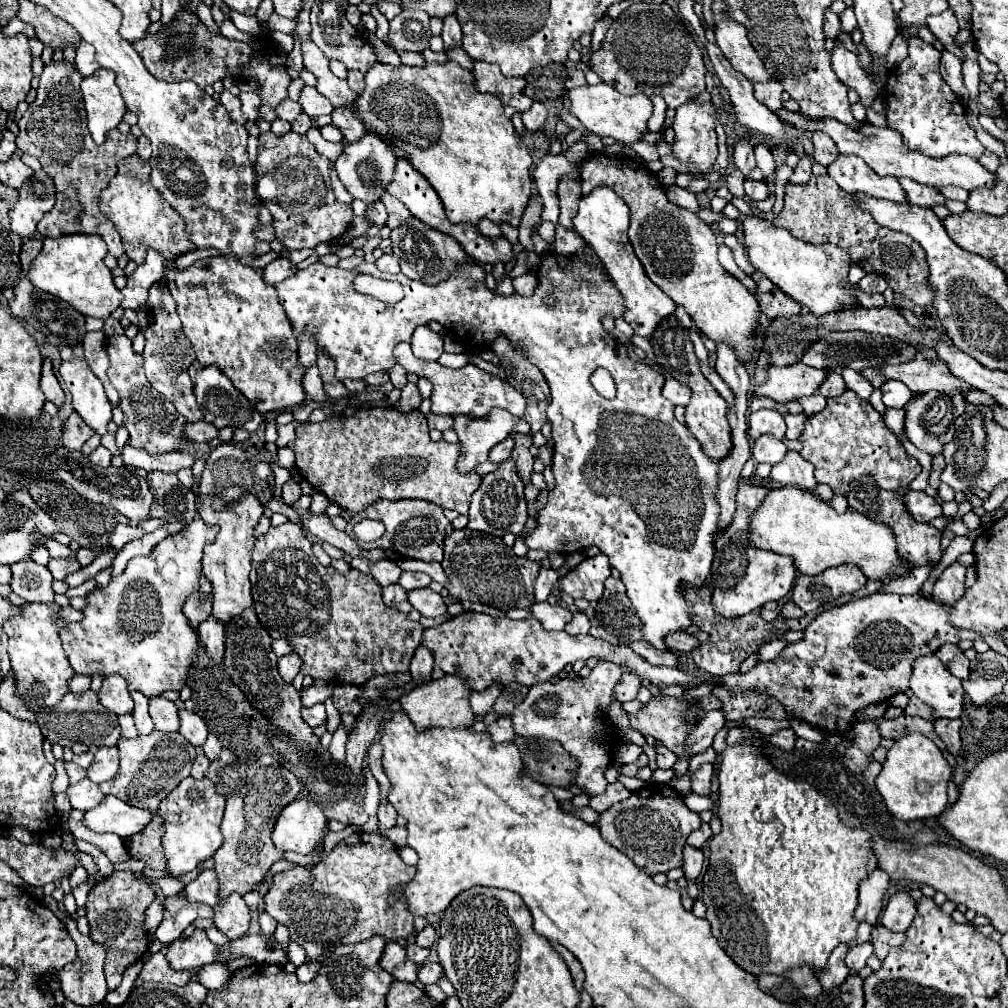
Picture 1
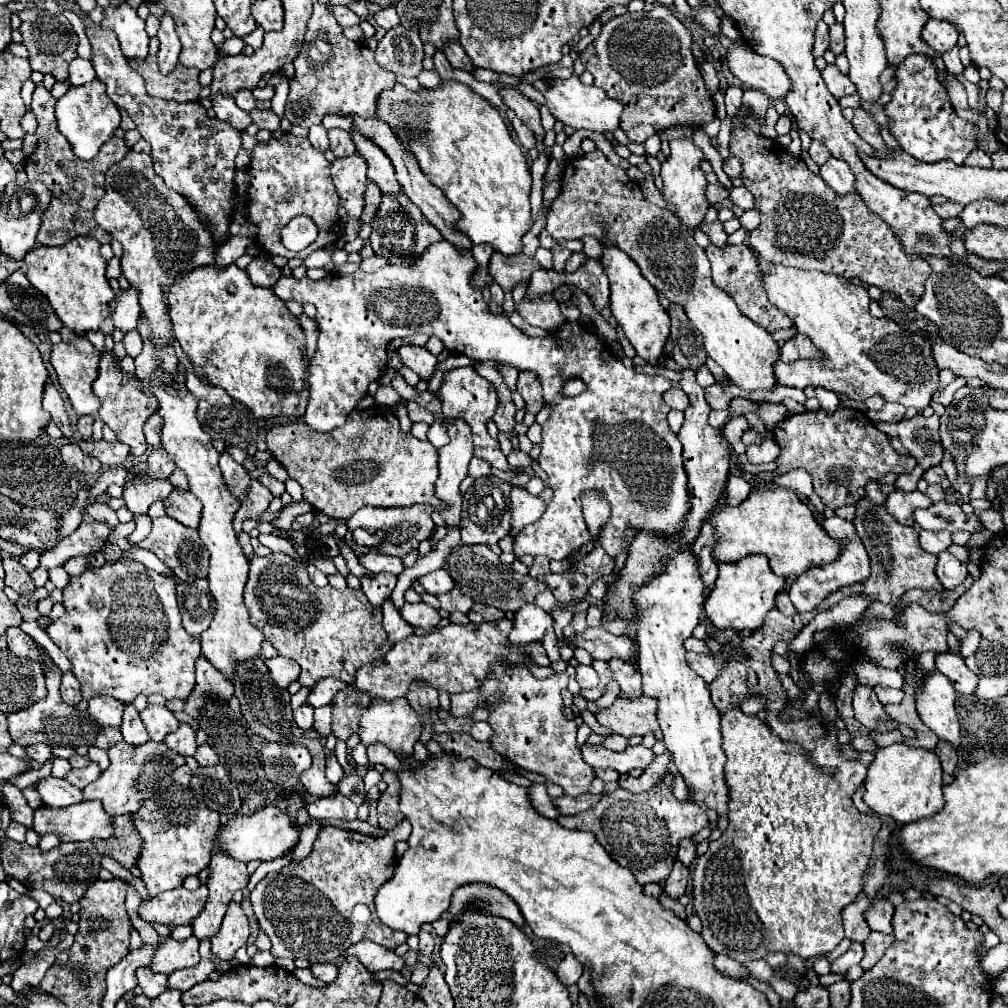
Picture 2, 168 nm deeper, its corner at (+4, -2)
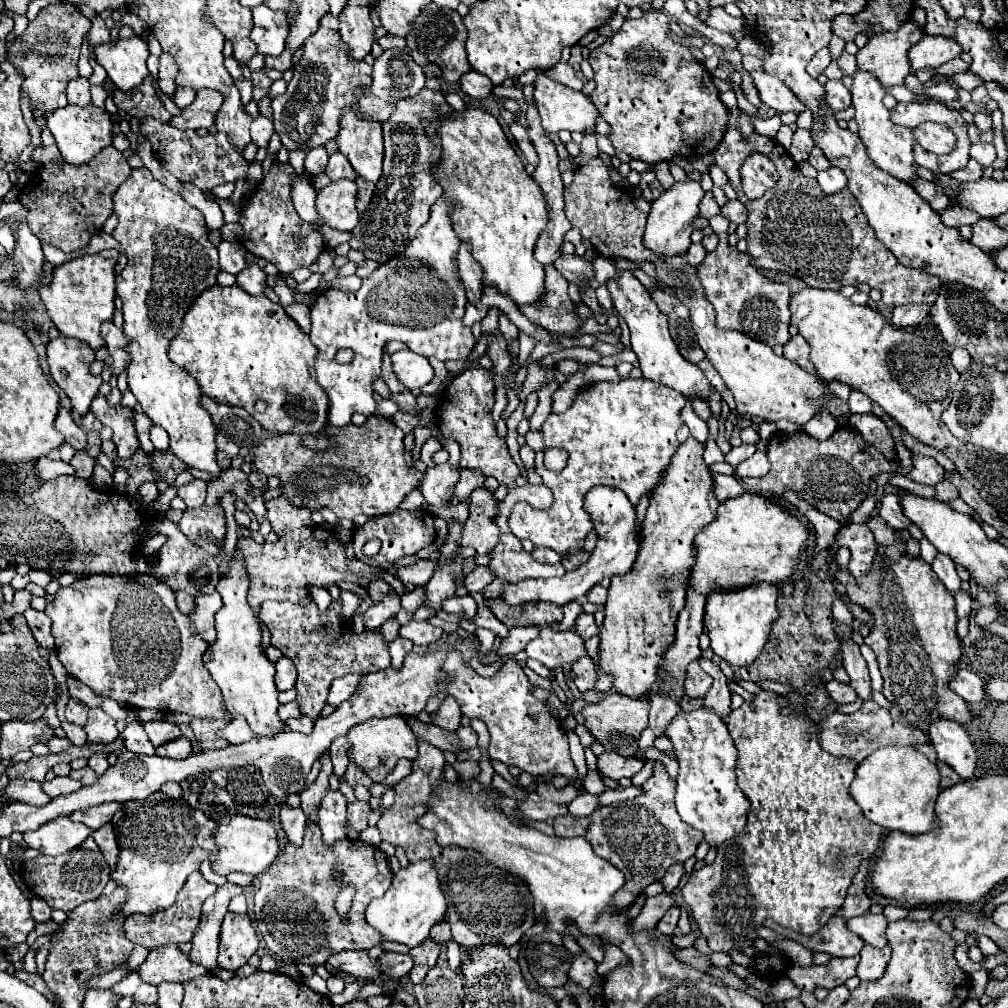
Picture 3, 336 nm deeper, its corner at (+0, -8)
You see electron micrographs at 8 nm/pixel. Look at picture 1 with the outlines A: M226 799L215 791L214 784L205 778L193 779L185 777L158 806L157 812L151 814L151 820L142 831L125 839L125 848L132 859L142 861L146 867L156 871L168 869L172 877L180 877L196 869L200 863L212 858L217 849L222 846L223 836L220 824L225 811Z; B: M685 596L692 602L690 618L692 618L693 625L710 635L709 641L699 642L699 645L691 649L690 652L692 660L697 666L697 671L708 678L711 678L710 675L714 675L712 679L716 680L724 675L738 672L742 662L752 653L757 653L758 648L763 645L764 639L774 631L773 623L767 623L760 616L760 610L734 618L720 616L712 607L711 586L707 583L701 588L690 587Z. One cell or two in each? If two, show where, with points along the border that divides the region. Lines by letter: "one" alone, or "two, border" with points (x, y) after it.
A: two, border (157, 812), (163, 823), (163, 833), (160, 840), (166, 868)
B: one

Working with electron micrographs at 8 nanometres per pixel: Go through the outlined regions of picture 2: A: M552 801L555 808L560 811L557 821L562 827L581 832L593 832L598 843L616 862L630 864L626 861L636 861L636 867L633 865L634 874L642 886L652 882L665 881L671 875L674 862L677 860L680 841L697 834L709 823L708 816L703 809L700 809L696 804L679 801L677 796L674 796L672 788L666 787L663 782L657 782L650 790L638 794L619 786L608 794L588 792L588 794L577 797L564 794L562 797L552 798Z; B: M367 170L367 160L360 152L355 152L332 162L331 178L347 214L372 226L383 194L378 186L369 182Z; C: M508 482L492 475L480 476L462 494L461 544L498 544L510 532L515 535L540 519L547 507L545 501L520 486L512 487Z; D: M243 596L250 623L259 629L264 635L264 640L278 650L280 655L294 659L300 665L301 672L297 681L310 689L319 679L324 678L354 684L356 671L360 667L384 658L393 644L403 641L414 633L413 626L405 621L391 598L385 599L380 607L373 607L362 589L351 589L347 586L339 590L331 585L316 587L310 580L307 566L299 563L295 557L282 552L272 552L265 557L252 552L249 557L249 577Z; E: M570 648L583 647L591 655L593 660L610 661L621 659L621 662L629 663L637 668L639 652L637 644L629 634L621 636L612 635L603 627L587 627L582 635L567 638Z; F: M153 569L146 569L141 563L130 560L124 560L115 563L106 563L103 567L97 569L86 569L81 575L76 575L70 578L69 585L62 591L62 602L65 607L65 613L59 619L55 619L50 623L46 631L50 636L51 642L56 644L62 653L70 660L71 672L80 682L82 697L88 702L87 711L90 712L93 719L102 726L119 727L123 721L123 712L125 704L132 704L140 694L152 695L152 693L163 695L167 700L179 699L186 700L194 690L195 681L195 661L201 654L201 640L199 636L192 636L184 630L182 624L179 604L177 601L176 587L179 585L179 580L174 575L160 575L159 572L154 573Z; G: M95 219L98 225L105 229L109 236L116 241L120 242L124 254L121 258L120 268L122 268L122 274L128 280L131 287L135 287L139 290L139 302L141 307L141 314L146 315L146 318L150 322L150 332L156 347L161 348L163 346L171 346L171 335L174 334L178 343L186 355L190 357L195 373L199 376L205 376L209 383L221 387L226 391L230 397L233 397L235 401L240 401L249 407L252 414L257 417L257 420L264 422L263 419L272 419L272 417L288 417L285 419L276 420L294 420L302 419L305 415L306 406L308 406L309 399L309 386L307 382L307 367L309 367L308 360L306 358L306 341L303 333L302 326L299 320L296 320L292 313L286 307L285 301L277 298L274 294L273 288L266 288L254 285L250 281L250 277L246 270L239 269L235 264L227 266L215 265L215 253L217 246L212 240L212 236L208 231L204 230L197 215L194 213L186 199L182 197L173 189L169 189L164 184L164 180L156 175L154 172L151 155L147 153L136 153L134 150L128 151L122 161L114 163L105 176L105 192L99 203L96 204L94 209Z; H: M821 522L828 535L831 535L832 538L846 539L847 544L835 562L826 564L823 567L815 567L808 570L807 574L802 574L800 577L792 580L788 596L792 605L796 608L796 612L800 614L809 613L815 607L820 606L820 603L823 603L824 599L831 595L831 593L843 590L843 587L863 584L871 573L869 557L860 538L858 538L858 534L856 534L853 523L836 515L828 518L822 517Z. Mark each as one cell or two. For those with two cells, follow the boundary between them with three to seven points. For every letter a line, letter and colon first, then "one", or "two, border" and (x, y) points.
A: two, border (603, 794), (600, 800), (590, 809), (574, 814), (560, 814)
B: two, border (369, 182), (363, 196), (363, 210), (358, 217)
C: two, border (513, 487), (508, 496), (511, 510), (511, 531)
D: two, border (380, 607), (382, 613), (381, 626), (393, 643)
E: one
F: two, border (87, 700), (91, 696), (106, 694), (124, 704)
G: two, border (213, 263), (192, 268), (166, 290), (168, 317), (173, 333)
H: one

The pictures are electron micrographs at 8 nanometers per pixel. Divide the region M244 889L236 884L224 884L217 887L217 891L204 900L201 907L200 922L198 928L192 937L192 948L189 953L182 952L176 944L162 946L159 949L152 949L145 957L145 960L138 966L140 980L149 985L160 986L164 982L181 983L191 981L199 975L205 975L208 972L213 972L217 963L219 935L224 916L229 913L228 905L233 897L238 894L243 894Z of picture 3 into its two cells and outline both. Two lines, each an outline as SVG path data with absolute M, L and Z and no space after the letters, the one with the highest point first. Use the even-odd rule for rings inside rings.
M224 884L204 900L200 922L192 937L192 948L187 953L193 964L213 972L217 963L219 935L224 916L229 913L228 905L233 897L243 894L244 889L236 884Z
M176 944L152 949L136 971L141 981L154 986L164 982L184 984L196 976L208 973L205 968L193 964L187 953L182 952Z

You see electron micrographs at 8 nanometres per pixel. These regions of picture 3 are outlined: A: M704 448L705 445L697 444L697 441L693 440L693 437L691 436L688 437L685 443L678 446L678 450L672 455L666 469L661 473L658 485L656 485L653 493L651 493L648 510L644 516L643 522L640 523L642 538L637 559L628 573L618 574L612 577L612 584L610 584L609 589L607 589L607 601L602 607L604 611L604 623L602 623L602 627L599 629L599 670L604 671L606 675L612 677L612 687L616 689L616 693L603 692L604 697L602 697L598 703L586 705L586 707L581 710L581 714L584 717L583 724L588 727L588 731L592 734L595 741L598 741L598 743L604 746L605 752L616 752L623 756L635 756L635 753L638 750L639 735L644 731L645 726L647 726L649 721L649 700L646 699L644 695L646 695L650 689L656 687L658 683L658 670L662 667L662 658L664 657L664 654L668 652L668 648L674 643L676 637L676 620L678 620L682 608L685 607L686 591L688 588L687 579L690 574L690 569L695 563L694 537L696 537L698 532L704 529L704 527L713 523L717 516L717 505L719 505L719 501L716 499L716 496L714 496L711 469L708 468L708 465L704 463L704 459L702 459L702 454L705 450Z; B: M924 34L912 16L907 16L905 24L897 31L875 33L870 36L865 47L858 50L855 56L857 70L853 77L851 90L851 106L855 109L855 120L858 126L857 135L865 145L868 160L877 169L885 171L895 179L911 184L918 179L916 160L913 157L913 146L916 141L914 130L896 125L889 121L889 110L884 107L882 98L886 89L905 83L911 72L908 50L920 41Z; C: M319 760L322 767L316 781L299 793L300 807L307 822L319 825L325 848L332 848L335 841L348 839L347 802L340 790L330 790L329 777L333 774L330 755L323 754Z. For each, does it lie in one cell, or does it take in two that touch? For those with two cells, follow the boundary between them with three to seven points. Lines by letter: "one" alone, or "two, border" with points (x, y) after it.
A: two, border (616, 693), (632, 698), (644, 698)
B: two, border (857, 70), (869, 72), (885, 89)
C: two, border (329, 789), (316, 807), (317, 823)

